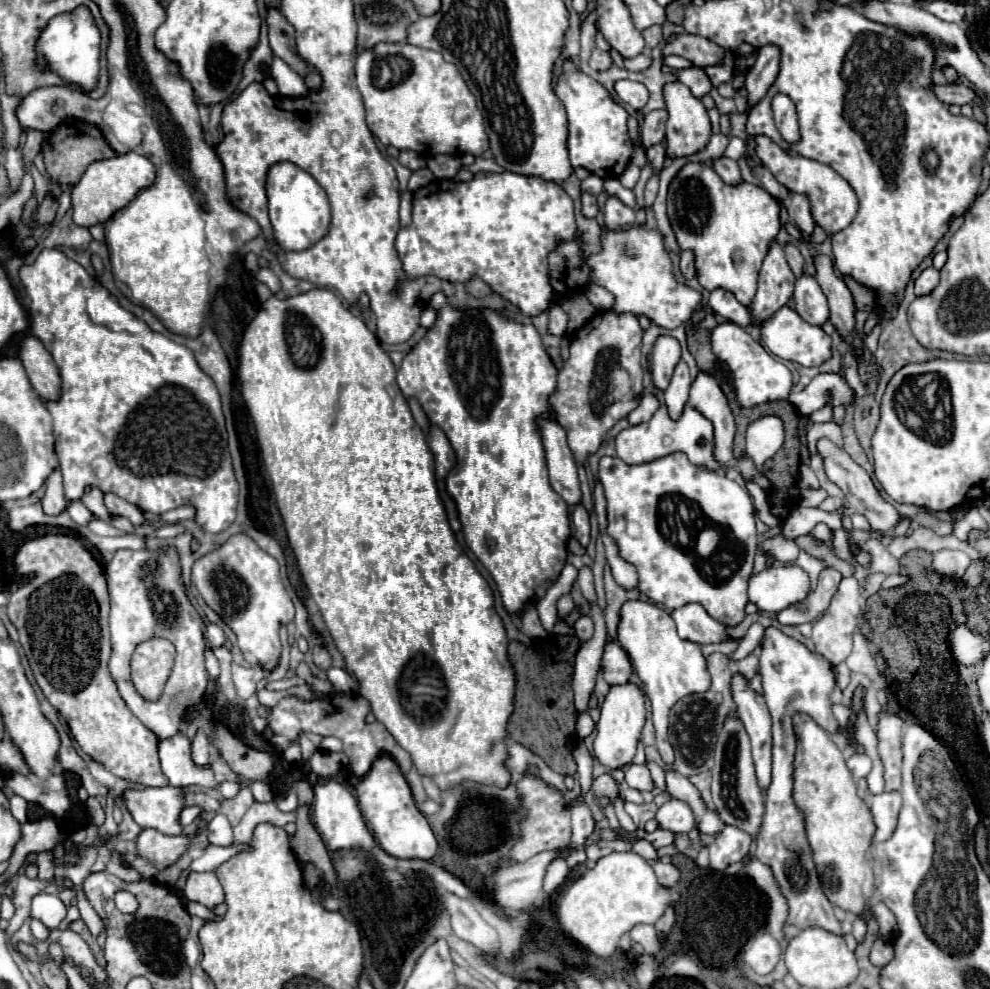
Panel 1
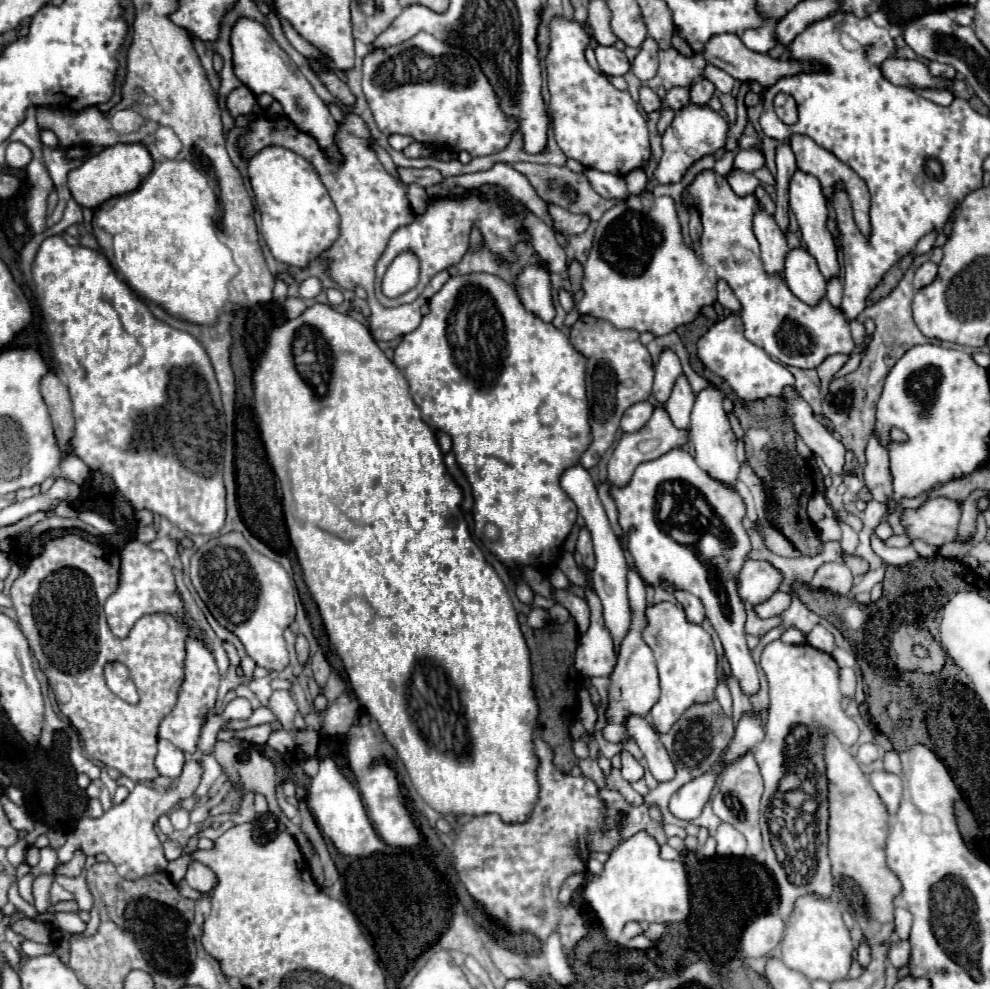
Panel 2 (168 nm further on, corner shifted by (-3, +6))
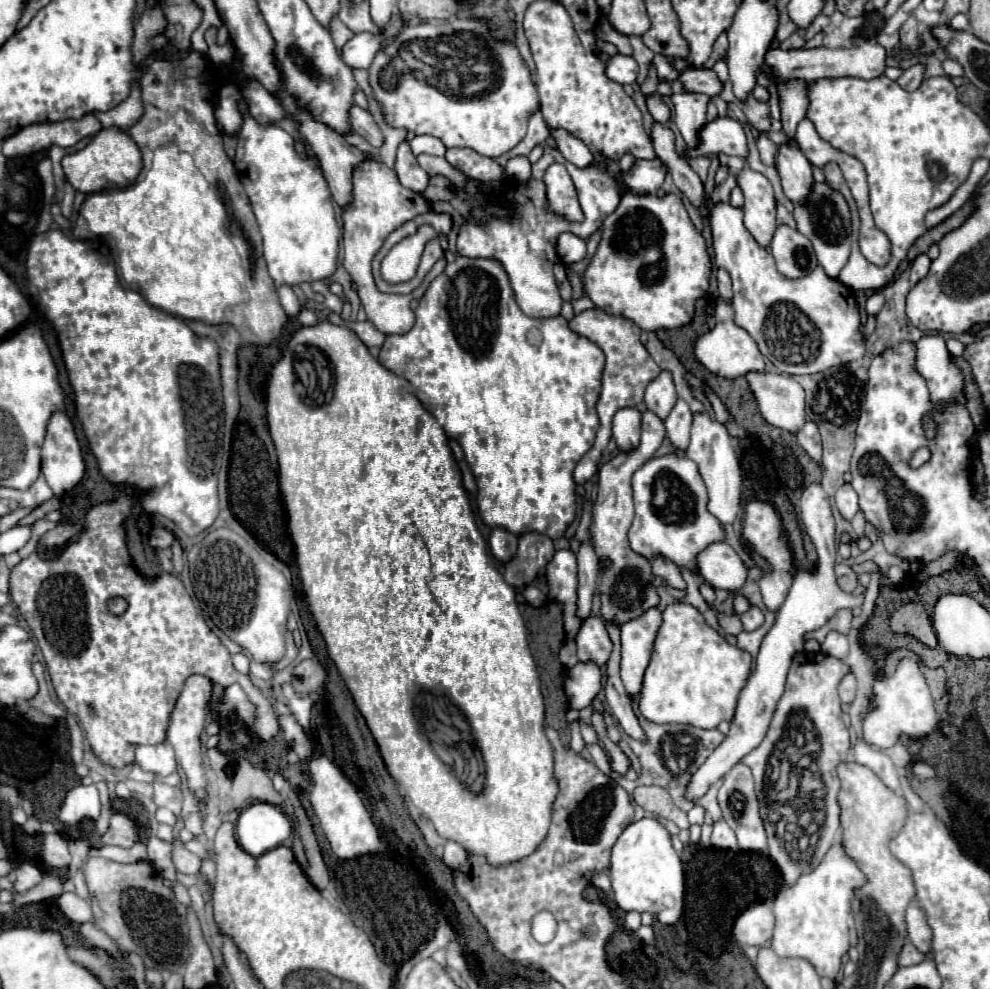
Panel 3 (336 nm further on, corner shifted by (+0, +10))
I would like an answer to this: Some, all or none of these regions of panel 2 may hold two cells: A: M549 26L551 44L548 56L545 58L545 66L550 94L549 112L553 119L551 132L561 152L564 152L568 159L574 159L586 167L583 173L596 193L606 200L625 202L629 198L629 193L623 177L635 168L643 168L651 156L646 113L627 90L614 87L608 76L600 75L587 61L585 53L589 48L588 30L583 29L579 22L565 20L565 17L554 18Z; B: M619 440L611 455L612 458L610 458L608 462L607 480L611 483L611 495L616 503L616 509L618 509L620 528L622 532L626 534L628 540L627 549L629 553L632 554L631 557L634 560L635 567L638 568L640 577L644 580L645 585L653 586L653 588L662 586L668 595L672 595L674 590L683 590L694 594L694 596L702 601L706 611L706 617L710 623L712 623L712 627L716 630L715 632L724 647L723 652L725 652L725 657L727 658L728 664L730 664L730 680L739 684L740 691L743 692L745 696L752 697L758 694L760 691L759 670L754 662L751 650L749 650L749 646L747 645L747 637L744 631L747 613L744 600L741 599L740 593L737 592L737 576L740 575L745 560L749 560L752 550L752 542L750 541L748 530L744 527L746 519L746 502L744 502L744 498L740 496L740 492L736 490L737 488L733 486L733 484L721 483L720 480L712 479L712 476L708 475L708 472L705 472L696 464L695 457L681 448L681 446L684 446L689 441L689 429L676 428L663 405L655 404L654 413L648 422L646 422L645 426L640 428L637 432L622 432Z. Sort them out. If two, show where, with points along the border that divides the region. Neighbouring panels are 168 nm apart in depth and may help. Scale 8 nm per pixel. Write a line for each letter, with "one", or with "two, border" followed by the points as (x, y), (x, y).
A: two, border (586, 168), (591, 167), (622, 177)
B: two, border (680, 447), (673, 447), (654, 459), (643, 461), (623, 485), (611, 485)

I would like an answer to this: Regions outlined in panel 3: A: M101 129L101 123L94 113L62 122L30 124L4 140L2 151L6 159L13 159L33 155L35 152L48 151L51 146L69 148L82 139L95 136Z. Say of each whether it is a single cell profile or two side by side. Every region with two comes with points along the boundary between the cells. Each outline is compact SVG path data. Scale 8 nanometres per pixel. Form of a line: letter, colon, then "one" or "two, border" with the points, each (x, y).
A: one

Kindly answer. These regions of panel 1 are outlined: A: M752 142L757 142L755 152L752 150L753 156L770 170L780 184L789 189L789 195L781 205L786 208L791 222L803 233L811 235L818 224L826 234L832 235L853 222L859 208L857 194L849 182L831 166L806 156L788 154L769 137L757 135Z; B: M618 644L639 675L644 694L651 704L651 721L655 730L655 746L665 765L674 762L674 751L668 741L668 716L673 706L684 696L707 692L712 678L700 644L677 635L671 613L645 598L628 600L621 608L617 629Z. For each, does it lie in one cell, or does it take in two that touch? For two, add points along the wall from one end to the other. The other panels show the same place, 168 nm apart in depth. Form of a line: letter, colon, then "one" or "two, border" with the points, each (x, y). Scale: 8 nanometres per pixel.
A: two, border (789, 191), (804, 193), (808, 197), (811, 213), (816, 224)
B: one

